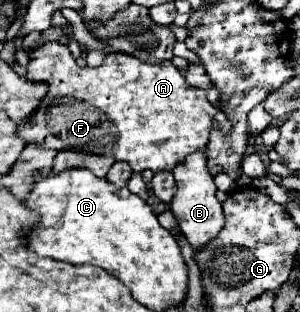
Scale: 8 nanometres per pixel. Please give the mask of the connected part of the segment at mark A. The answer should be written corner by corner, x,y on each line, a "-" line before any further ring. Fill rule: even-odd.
46,42
28,50
28,56
26,78
46,82
48,94
86,100
104,112
108,120
122,120
122,126
118,126
120,140
112,146
112,156
128,162
134,172
146,168
152,172
172,170
188,154
208,144
212,120
218,120
224,132
230,130
228,118
208,102
204,90
188,86
182,72
172,62
146,64
128,54
106,54
102,66
80,68
68,46
60,42

